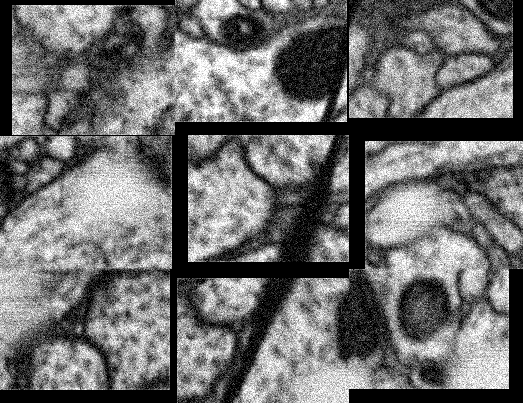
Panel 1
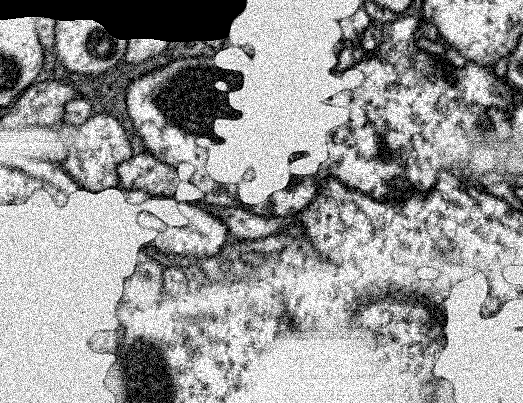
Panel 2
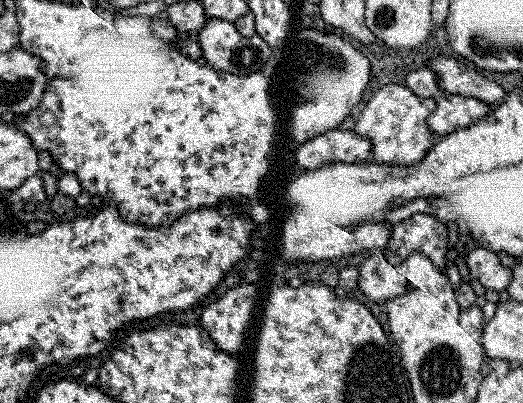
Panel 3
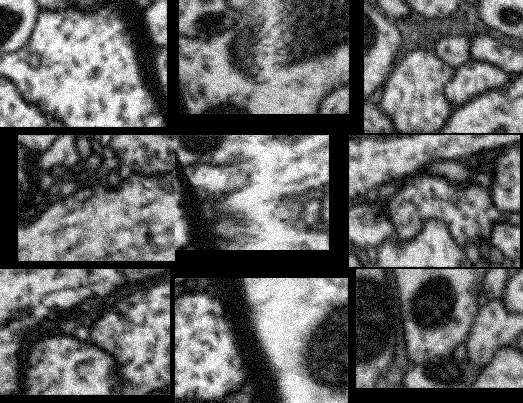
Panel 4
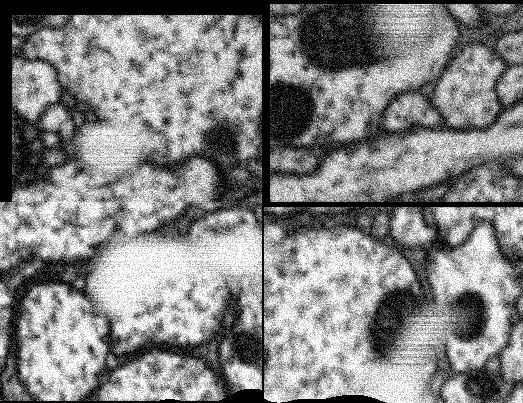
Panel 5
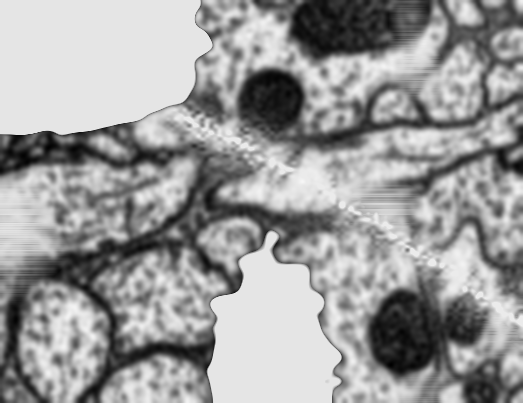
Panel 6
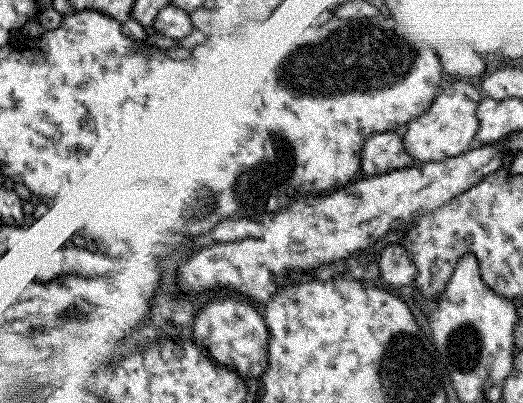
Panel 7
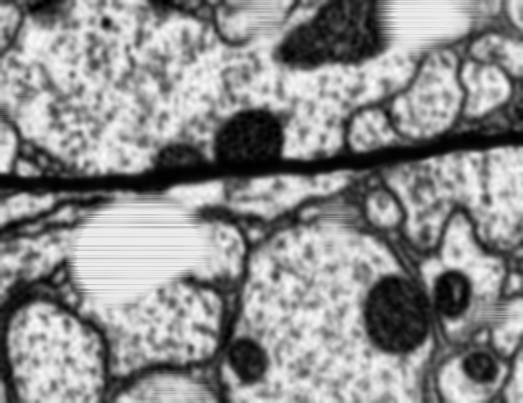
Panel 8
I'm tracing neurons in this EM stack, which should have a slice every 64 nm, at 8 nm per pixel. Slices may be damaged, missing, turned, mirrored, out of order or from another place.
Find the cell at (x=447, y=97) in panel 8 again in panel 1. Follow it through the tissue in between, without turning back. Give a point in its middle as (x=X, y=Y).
(x=410, y=79)

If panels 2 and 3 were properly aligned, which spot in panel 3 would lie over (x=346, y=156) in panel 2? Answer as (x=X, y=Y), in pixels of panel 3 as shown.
(x=213, y=171)

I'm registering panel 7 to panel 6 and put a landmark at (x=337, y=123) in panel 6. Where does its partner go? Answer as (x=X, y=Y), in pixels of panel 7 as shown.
(x=332, y=177)

